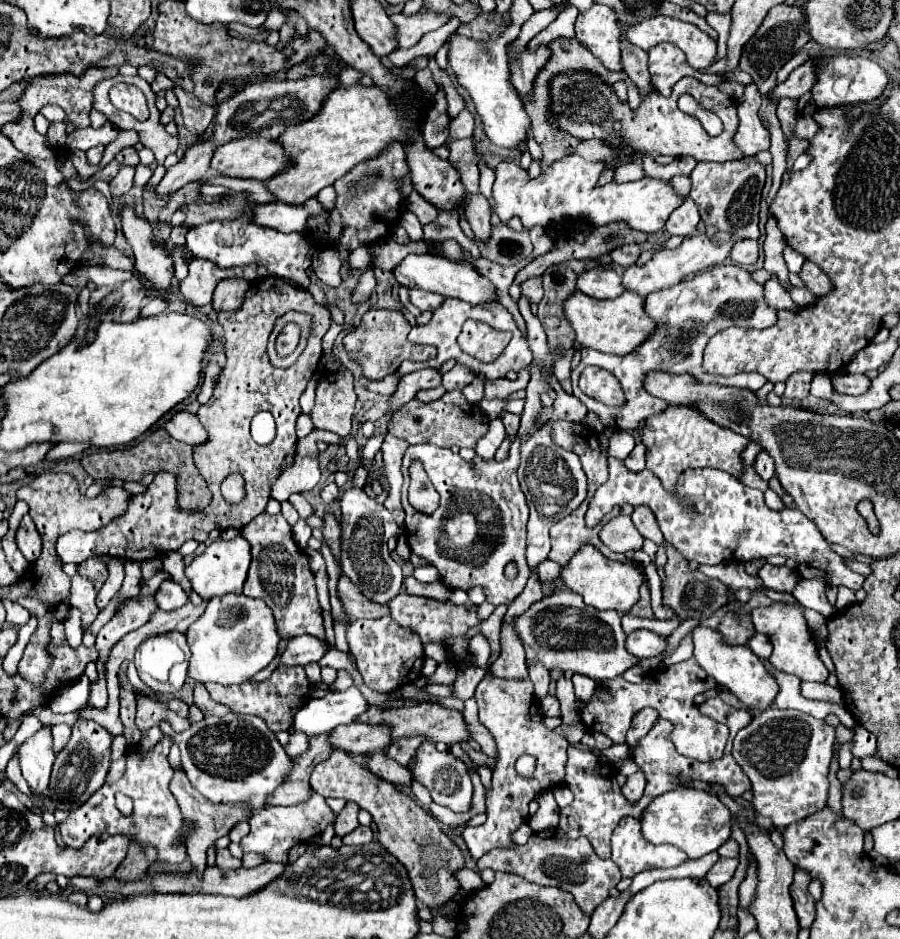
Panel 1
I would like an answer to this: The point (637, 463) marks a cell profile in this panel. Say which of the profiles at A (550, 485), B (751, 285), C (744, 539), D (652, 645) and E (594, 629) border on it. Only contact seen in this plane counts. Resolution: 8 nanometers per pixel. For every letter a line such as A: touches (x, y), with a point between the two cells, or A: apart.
A: apart
B: touches (656, 413)
C: touches (678, 475)
D: apart
E: apart

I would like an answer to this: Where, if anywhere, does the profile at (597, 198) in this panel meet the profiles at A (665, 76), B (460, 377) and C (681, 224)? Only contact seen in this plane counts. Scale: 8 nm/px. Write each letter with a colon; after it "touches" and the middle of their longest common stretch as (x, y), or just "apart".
A: apart
B: apart
C: touches (673, 211)

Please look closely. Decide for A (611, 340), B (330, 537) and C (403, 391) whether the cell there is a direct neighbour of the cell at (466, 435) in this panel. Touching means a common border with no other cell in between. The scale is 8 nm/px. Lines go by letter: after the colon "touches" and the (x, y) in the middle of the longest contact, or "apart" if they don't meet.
A: apart
B: apart
C: touches (403, 406)

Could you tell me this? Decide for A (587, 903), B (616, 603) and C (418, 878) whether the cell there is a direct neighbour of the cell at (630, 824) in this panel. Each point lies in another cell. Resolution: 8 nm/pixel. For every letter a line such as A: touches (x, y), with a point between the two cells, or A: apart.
A: touches (617, 867)
B: apart
C: apart

